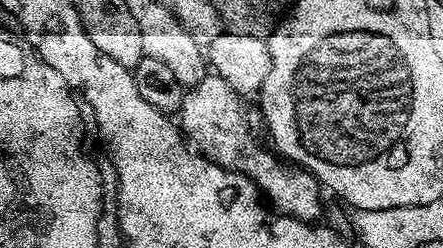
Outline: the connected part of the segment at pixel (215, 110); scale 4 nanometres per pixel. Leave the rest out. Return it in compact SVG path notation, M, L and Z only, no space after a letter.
M214 72L208 73L201 84L190 87L184 93L177 125L186 141L198 153L211 162L216 162L218 166L232 170L234 174L245 175L278 213L302 222L314 223L319 214L319 180L302 168L292 168L274 149L266 150L259 143L259 138L247 119L243 102L241 95L229 88L225 80L218 78Z

